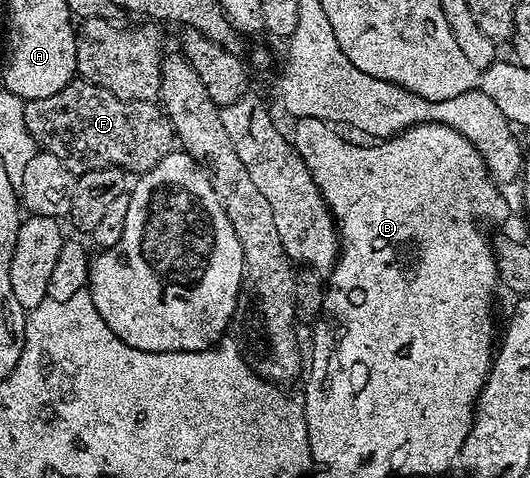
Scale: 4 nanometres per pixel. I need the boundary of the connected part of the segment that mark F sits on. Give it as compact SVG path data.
M80 77L61 88L61 92L53 92L53 96L24 101L23 111L25 128L33 136L36 147L57 156L77 176L90 170L112 168L135 176L144 174L165 160L177 142L162 105L118 98Z

